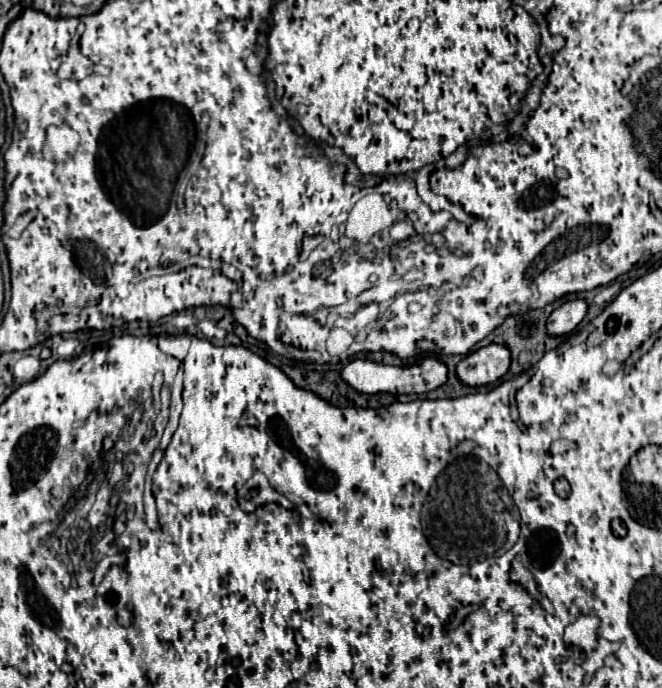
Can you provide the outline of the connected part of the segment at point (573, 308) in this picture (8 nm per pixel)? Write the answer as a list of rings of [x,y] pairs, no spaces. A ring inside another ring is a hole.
[[[573,299],[573,301],[563,303],[547,319],[549,335],[559,337],[559,335],[571,333],[583,321],[585,313],[587,313],[587,303],[581,299]]]

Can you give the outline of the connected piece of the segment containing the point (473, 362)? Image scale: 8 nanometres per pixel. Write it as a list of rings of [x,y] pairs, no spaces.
[[[491,343],[463,357],[455,369],[457,379],[469,387],[481,387],[501,379],[511,363],[509,349],[505,345]]]

